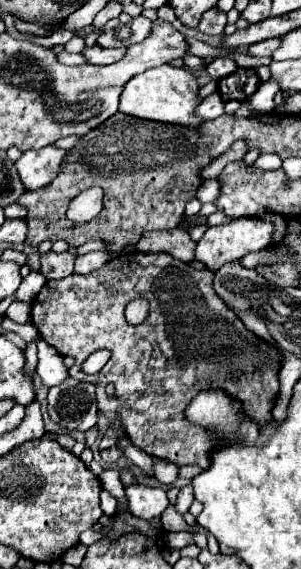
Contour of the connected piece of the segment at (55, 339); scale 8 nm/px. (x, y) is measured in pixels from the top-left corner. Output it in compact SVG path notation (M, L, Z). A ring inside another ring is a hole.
M137 251L113 257L101 269L95 269L87 275L73 273L65 279L49 279L31 303L31 321L37 327L41 339L55 347L59 355L75 359L71 365L73 379L97 383L99 411L111 423L119 421L135 447L151 457L167 459L175 465L199 465L201 469L209 467L209 451L213 449L215 441L201 431L201 427L185 421L183 411L189 401L203 389L223 387L245 405L245 413L249 417L259 423L267 423L273 401L279 393L277 371L281 367L281 353L253 335L213 291L213 275L213 271L197 271L191 265L173 259L169 253ZM137 297L145 297L151 303L151 313L143 323L131 325L125 319L125 305ZM99 349L109 349L111 359L97 375L83 373L83 361ZM109 383L115 387L115 397L105 393Z

